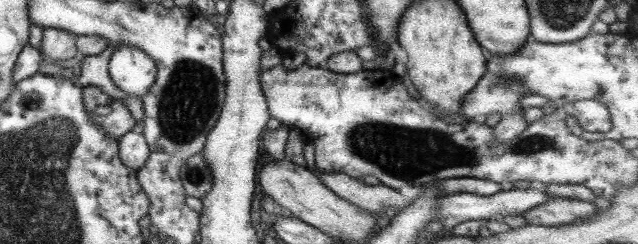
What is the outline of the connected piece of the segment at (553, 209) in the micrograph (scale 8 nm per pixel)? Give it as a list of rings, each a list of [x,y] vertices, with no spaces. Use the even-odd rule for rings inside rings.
[[[569,198],[547,200],[545,204],[533,206],[521,215],[525,224],[537,226],[563,226],[581,218],[591,218],[598,209],[593,203]]]

